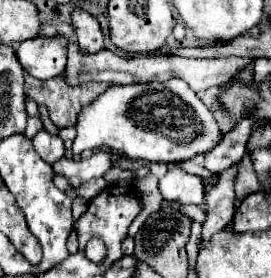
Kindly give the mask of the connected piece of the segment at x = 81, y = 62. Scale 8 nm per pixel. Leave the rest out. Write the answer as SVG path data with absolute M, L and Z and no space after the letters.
M69 43L67 47L67 69L65 79L69 85L81 85L81 83L105 83L105 85L129 85L129 83L141 83L141 81L169 81L173 77L183 79L195 93L205 91L209 87L219 87L235 79L247 65L253 63L253 59L247 57L217 57L217 59L195 59L195 57L177 57L177 55L141 55L141 57L121 57L113 51L101 49L97 53L85 55L81 53L77 43Z

